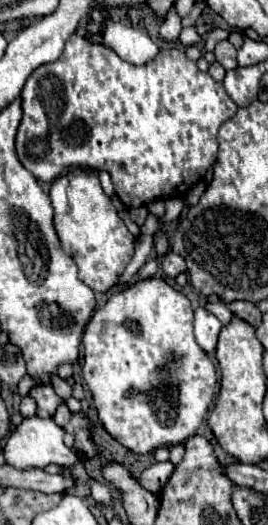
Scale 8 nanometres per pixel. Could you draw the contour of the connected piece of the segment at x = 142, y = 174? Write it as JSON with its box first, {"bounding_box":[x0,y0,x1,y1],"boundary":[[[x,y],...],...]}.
{"bounding_box":[17,35,237,207],"boundary":[[[73,35],[67,43],[65,43],[65,51],[63,55],[53,61],[53,63],[45,63],[41,67],[37,67],[31,77],[27,79],[23,91],[23,121],[19,125],[17,131],[17,157],[19,161],[35,175],[35,179],[39,181],[53,181],[59,173],[63,173],[65,169],[71,167],[83,167],[83,169],[93,169],[93,171],[107,171],[111,175],[111,181],[115,185],[115,193],[117,197],[123,201],[125,207],[143,207],[153,199],[169,199],[169,197],[185,197],[185,193],[189,191],[189,187],[193,187],[199,179],[203,179],[205,171],[215,163],[217,157],[217,131],[219,127],[227,121],[233,119],[237,113],[237,105],[229,99],[229,95],[223,89],[223,83],[217,83],[211,79],[209,73],[203,73],[197,69],[195,61],[187,59],[187,55],[181,49],[161,49],[157,59],[153,59],[153,63],[141,65],[141,67],[133,67],[131,63],[125,63],[123,59],[117,57],[115,51],[109,51],[109,47],[105,45],[95,45],[95,43],[87,43],[81,35]]]}

